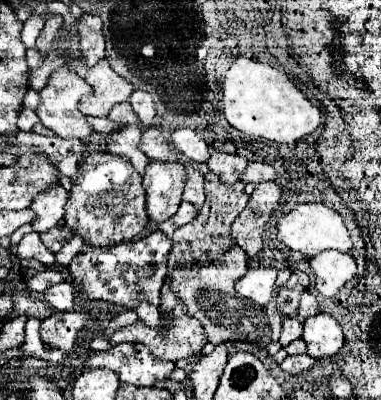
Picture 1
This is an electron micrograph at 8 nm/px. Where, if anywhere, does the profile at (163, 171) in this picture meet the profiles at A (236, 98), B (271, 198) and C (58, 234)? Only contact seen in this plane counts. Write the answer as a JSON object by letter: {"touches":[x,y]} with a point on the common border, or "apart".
{"A":"apart","B":"apart","C":"apart"}

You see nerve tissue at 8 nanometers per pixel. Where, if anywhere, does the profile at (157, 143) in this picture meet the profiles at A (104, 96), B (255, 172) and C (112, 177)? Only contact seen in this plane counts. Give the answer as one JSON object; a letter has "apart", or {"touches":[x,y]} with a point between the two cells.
{"A":"apart","B":"apart","C":"apart"}

